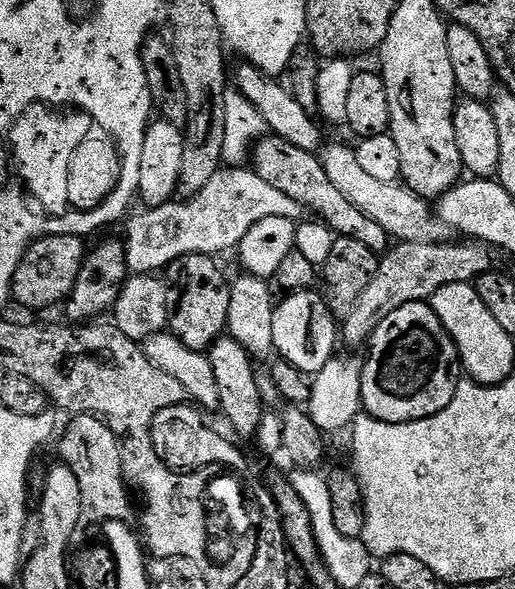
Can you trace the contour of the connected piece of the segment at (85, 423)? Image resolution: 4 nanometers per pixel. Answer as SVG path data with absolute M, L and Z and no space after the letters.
M77 415L63 432L60 453L65 464L79 477L83 505L98 523L107 521L131 522L134 515L130 488L123 475L121 441L116 432L97 415Z

